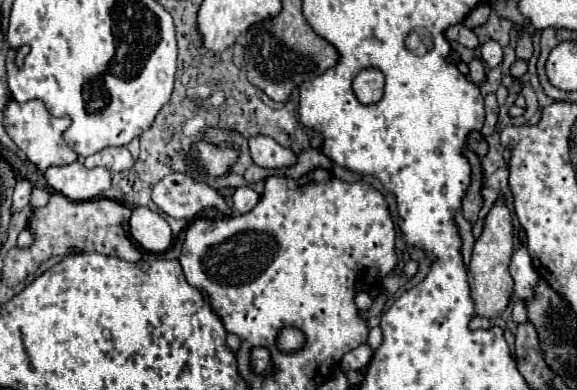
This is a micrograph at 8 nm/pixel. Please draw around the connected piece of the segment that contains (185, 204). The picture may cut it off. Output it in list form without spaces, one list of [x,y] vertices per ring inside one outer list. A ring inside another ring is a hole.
[[[169,173],[163,177],[151,193],[153,203],[175,219],[195,219],[195,215],[205,207],[215,207],[225,215],[231,215],[225,199],[209,185],[193,179],[185,173]]]

